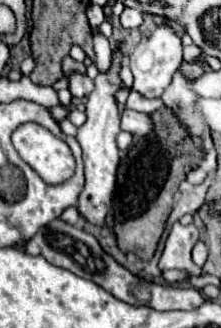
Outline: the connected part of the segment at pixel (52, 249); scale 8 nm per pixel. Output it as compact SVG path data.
M54 219L50 225L42 227L28 243L24 245L24 251L28 255L42 255L48 263L62 267L66 271L72 271L78 277L90 279L108 293L112 293L116 299L130 303L130 305L146 305L156 311L172 311L172 309L194 309L204 303L204 297L194 287L176 287L176 285L158 285L154 281L146 281L130 273L124 265L120 265L112 255L104 253L100 243L94 235L86 233L84 229L78 229L62 219Z

